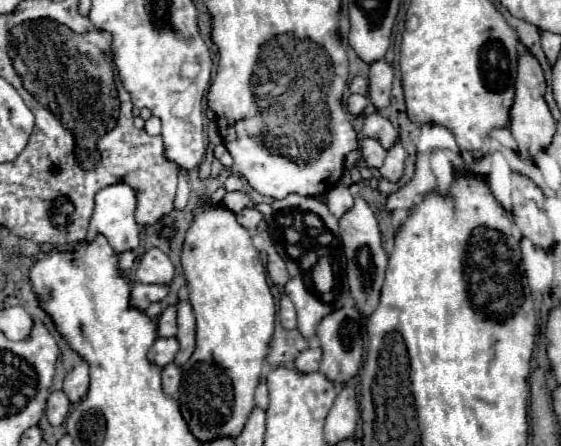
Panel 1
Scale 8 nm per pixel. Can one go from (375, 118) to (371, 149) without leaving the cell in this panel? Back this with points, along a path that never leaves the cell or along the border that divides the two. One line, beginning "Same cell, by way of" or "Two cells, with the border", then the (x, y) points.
Two cells, with the border (360, 137), (371, 137), (377, 139), (380, 142), (380, 145), (382, 145), (382, 147), (384, 147), (384, 149), (387, 150)

